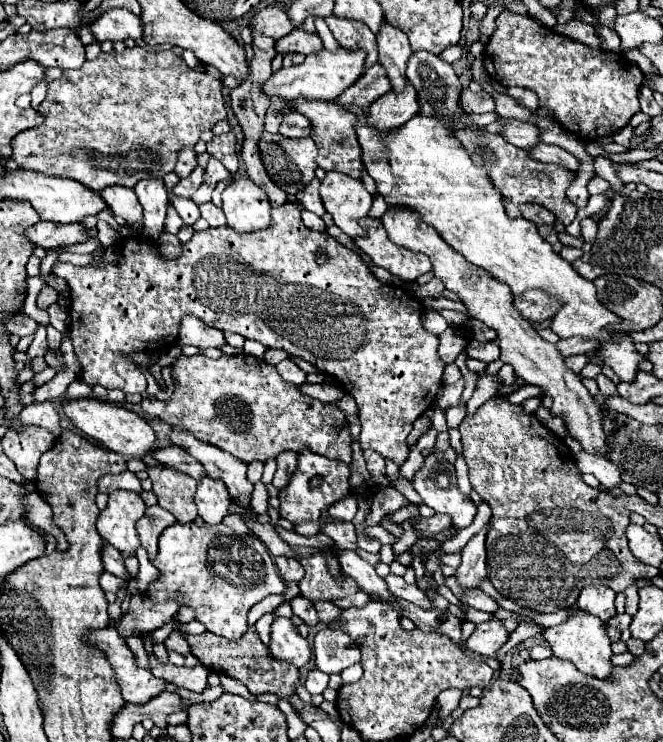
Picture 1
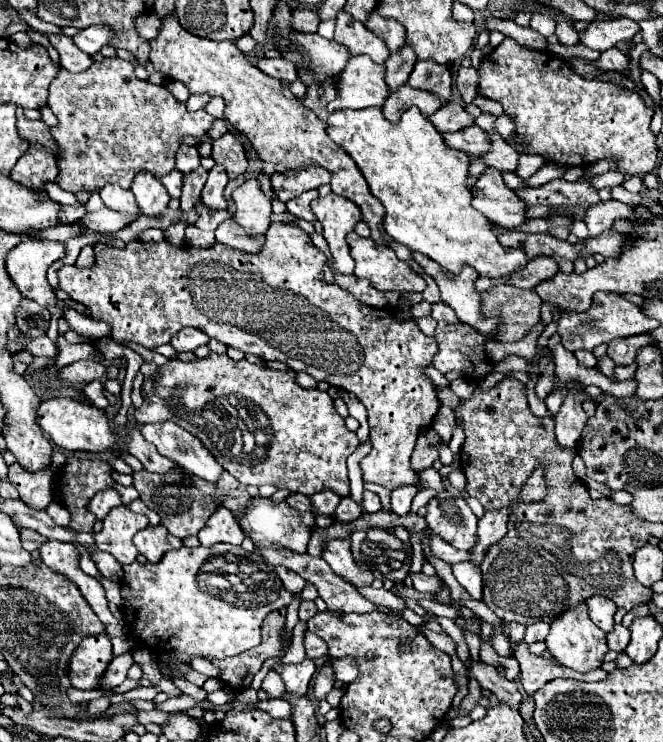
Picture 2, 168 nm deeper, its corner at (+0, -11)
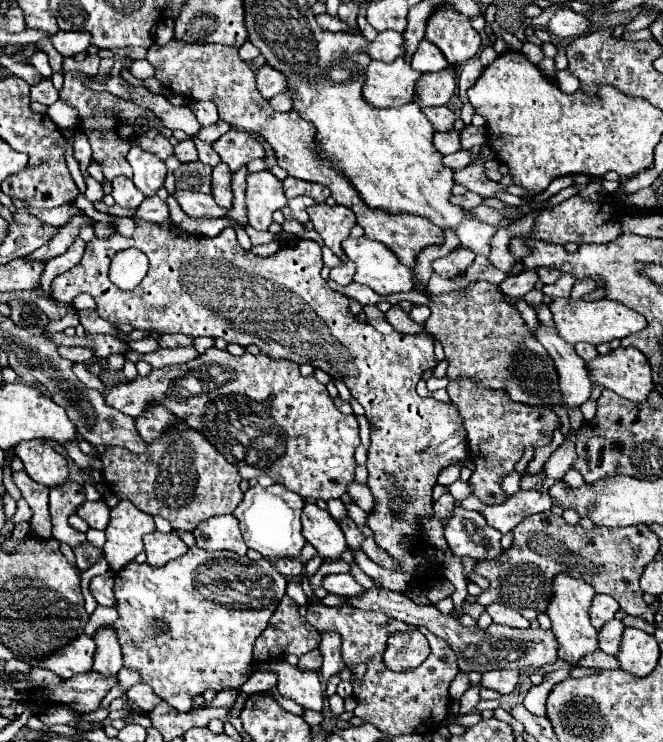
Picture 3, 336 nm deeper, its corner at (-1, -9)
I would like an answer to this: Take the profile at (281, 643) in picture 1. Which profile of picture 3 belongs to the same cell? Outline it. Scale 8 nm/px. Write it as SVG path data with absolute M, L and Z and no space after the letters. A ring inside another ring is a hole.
M270 660L254 665L254 671L263 669L272 670L278 676L278 690L282 696L294 700L302 708L322 710L324 692L316 670L300 670L286 660Z

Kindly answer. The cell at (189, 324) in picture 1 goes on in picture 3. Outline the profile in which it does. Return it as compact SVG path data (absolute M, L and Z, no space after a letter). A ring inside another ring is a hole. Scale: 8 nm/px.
M166 334L166 336L158 336L158 344L162 348L194 346L194 336L186 336L186 334Z

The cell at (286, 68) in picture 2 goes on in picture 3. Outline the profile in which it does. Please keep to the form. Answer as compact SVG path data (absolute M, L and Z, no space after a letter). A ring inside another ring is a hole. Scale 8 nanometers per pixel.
M264 64L262 68L256 70L256 84L260 94L264 94L264 98L272 98L288 88L286 76L280 70L272 68L270 64Z

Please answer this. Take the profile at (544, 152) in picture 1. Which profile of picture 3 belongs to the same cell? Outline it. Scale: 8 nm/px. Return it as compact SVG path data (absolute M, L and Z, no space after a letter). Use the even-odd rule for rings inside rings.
M460 150L460 152L456 152L456 154L444 156L444 164L446 164L446 166L452 166L454 170L462 170L462 168L466 168L470 162L472 162L472 152L470 152L470 150Z

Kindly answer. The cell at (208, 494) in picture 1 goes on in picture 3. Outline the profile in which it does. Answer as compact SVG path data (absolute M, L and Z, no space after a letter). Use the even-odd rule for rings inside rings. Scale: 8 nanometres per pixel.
M232 514L208 518L200 522L192 534L196 538L196 546L204 550L232 550L236 554L246 554L248 550L242 540L240 526Z

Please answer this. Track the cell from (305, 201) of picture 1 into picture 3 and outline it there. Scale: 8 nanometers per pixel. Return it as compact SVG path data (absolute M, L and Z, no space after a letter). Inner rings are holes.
M296 196L296 198L292 198L292 200L288 200L288 204L282 208L282 212L284 212L284 218L296 218L298 222L302 222L302 224L306 224L308 222L308 212L306 212L306 208L308 206L312 206L314 204L314 200L312 198L308 198L308 196Z

